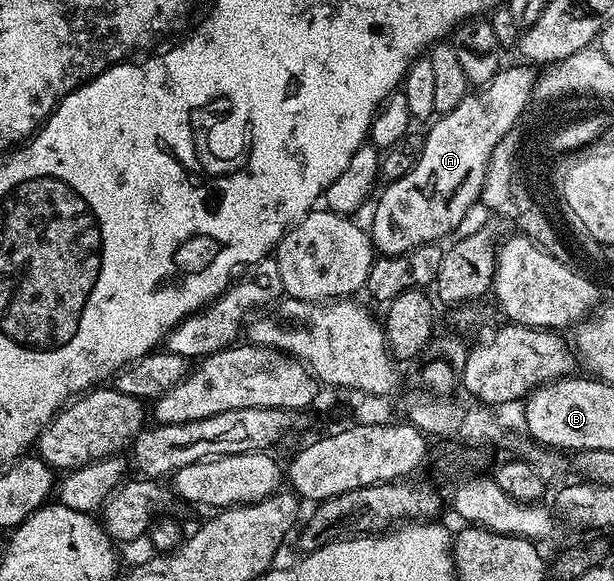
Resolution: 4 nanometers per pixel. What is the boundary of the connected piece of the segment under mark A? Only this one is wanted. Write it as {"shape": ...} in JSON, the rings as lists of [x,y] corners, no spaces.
{"shape":[[[518,63],[500,68],[499,74],[488,85],[468,92],[468,95],[453,111],[438,118],[436,125],[423,137],[423,153],[417,159],[413,171],[401,179],[382,186],[375,205],[375,214],[371,217],[369,232],[372,242],[380,254],[408,253],[422,245],[442,242],[442,237],[450,238],[455,228],[467,217],[467,212],[482,198],[483,184],[487,174],[487,164],[493,155],[497,143],[511,128],[520,124],[519,116],[528,112],[531,104],[531,92],[534,90],[537,73],[530,64]]]}

